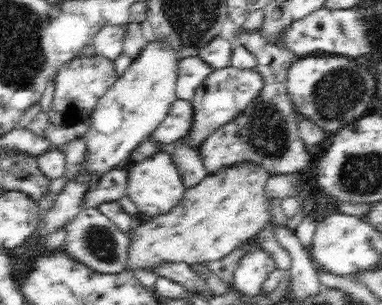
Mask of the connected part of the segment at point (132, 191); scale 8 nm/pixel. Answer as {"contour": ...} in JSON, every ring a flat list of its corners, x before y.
{"contour":[[157,153,134,164,128,164,128,186,126,195,137,205,139,212,153,217,169,213,183,199,186,185,169,153]]}

